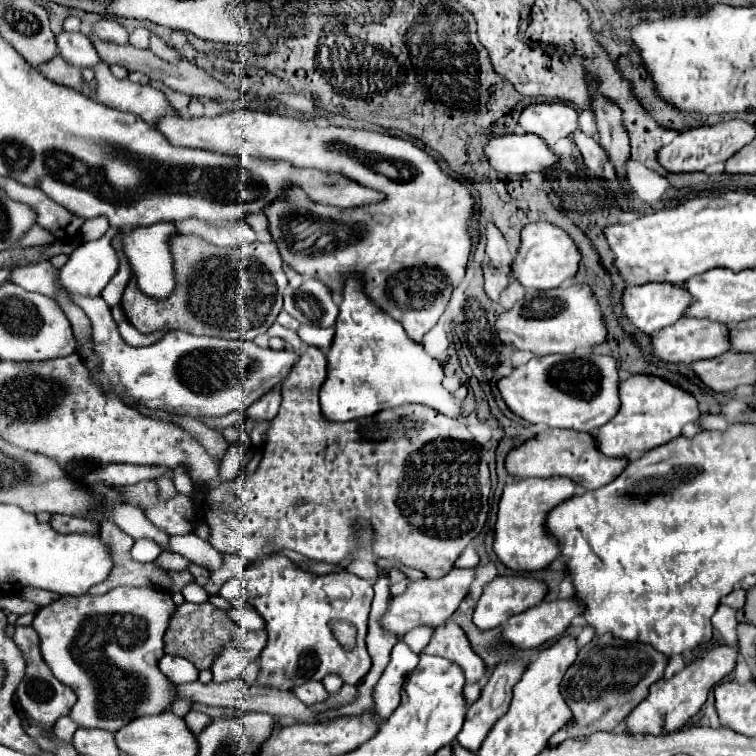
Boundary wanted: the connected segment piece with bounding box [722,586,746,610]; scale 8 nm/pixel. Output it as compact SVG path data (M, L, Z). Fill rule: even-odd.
M738 586L734 592L730 592L728 596L724 596L724 598L722 598L722 604L728 604L728 606L732 606L732 608L740 610L740 608L744 606L744 596L746 596L744 588L740 588L740 586Z

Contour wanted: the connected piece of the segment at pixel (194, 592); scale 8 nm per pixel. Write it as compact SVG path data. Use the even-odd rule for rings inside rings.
M188 582L184 588L182 588L182 596L184 600L188 602L194 602L194 604L200 604L200 602L206 602L208 600L208 594L202 586L198 586L196 582Z

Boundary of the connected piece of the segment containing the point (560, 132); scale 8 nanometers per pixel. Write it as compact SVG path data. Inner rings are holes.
M564 102L530 104L524 108L518 126L526 132L538 134L548 146L578 130L578 112Z

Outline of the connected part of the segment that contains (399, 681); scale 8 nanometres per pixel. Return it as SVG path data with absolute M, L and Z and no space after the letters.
M398 642L392 648L390 664L382 672L380 680L376 682L372 690L372 698L376 704L376 712L382 718L388 718L400 704L400 692L406 684L406 676L412 674L412 670L418 664L418 654L414 654L404 642Z

